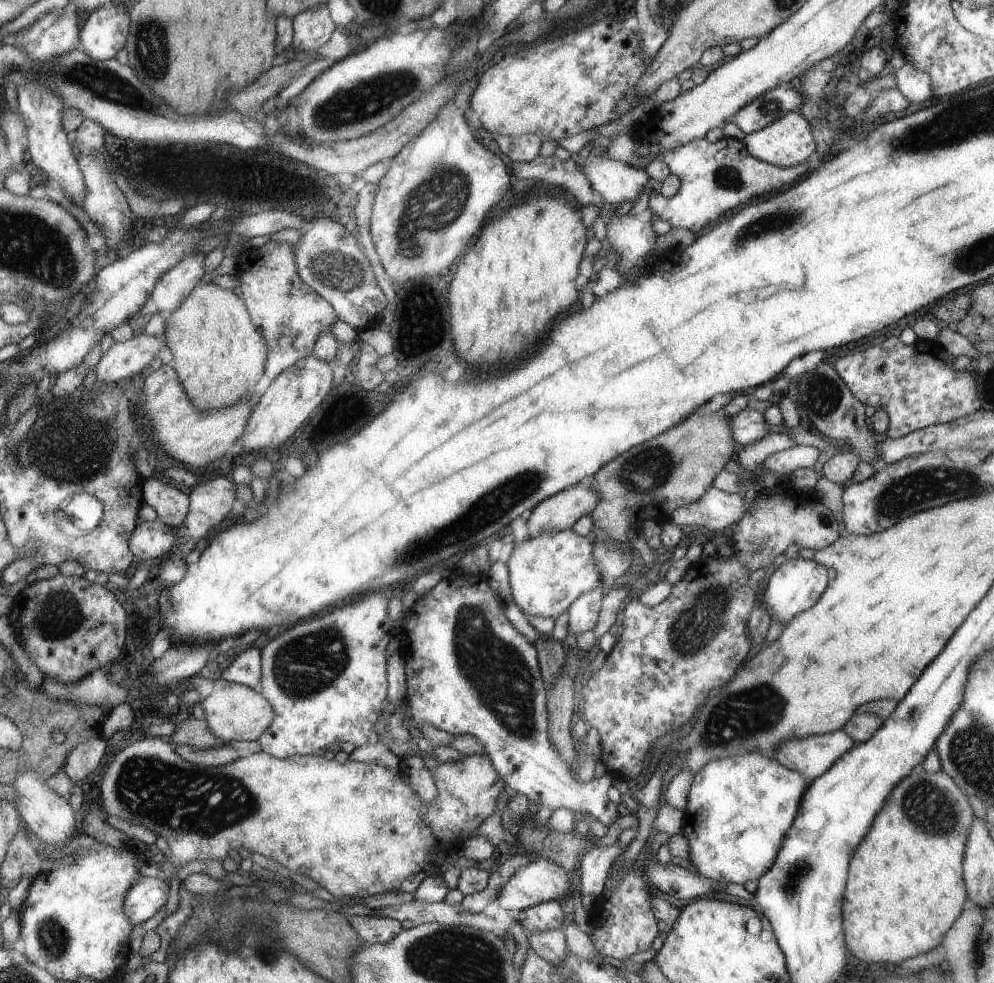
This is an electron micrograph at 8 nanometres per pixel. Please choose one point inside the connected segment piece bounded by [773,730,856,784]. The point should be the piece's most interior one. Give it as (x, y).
(812, 756)

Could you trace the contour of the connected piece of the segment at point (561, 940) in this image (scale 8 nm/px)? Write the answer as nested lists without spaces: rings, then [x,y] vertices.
[[[562,929],[526,934],[530,948],[543,959],[559,967],[569,955],[568,942]]]

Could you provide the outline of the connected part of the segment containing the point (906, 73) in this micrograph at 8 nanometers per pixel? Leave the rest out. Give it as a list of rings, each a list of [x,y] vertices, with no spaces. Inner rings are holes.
[[[907,61],[900,69],[894,71],[896,88],[914,104],[912,108],[918,108],[918,102],[924,104],[924,100],[932,100],[931,76],[918,70]]]

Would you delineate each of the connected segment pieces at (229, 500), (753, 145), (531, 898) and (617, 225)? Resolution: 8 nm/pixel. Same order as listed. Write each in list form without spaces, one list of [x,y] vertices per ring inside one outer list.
[[[226,477],[192,487],[189,494],[189,513],[182,524],[188,538],[202,540],[222,524],[236,502],[236,483]]]
[[[789,112],[780,120],[774,121],[772,125],[746,135],[742,141],[754,158],[779,167],[793,167],[808,161],[817,147],[811,124],[800,112]]]
[[[538,858],[538,860],[516,870],[496,900],[498,900],[500,907],[517,914],[540,903],[562,900],[568,895],[572,897],[573,881],[571,877],[559,864],[548,859]]]
[[[615,212],[611,222],[607,224],[608,242],[618,254],[614,268],[620,274],[628,274],[648,252],[654,252],[656,234],[648,221],[650,220],[642,222],[638,220],[638,216],[621,216]]]

